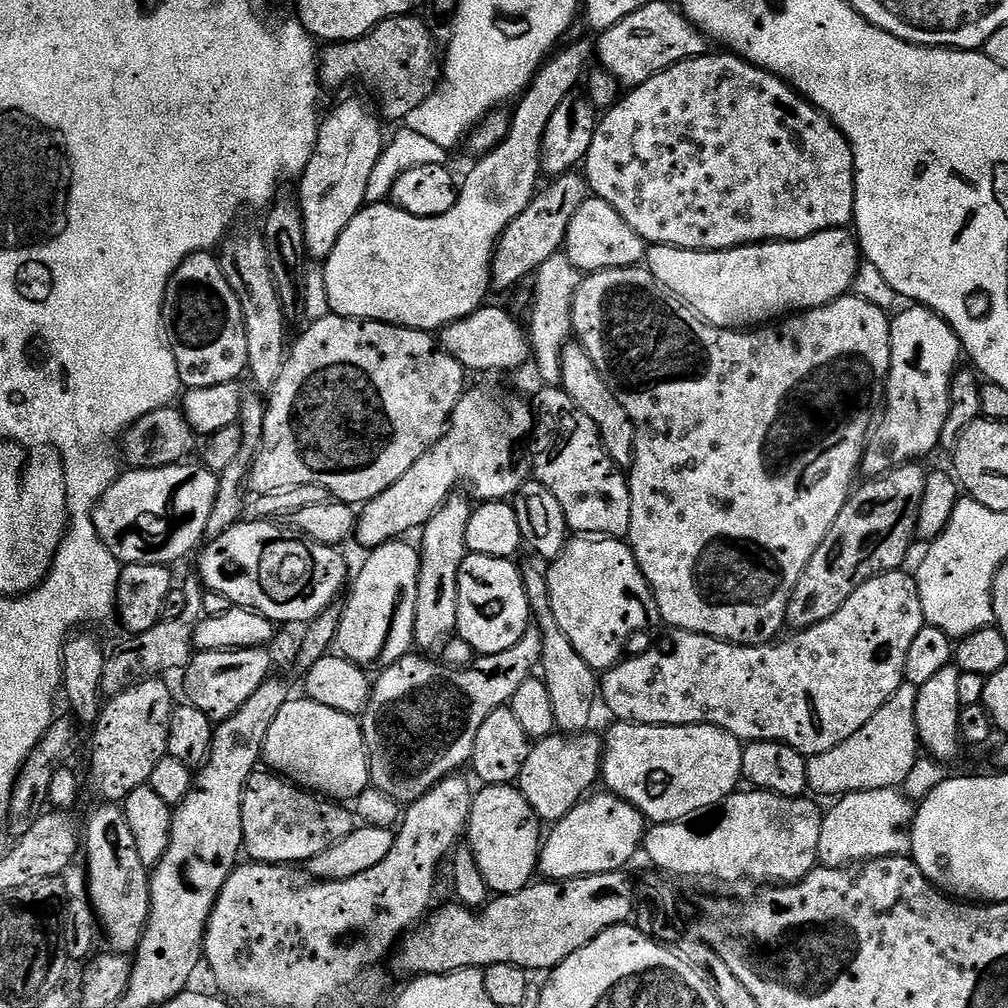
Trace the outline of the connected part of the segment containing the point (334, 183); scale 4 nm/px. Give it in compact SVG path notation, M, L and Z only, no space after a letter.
M360 98L340 103L321 121L315 152L298 180L298 203L309 257L327 259L346 226L365 207L370 177L386 143L380 124L375 107Z

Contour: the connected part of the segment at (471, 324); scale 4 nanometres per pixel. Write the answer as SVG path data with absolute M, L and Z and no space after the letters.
M479 308L474 314L449 324L438 339L456 361L469 373L512 372L530 360L529 333L504 308Z

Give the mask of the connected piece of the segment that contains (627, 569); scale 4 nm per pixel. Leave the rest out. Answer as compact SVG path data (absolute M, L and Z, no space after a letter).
M580 534L569 539L563 554L551 561L547 569L548 593L558 618L558 626L578 654L592 667L593 672L603 674L615 664L625 659L624 647L631 642L632 636L644 632L652 623L660 620L660 608L652 593L652 587L646 582L631 547L620 538L601 538L595 534Z

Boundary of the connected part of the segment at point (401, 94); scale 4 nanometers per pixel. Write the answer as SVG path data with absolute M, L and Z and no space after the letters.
M416 14L391 16L362 38L332 42L325 48L319 57L321 85L325 89L340 88L351 80L376 80L380 76L378 108L385 121L403 122L410 110L418 110L440 83L442 60L436 57L438 45L427 23Z

